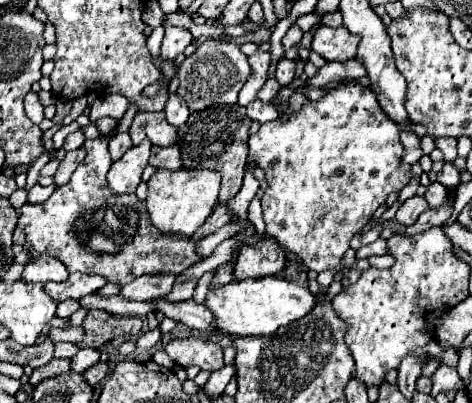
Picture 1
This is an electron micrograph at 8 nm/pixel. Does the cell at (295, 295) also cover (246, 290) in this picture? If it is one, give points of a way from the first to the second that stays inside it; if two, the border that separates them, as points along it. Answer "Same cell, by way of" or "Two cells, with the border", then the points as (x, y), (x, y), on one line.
Same cell, by way of (272, 290)

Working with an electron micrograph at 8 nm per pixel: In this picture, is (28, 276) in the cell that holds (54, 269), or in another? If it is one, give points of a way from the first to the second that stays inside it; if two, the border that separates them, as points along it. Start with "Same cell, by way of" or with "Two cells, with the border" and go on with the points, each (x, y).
Same cell, by way of (41, 271)

